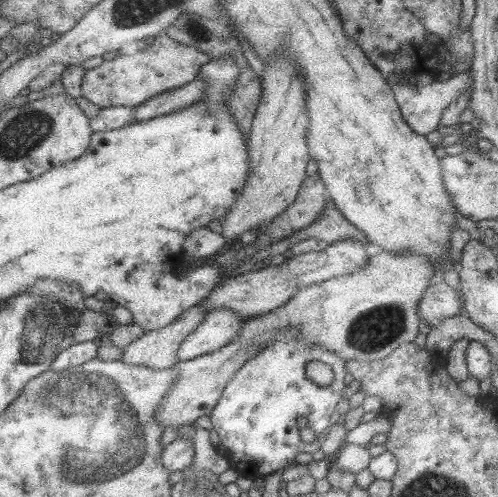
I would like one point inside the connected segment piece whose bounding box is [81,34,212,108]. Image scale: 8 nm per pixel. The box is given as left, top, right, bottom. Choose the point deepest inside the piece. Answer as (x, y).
(123, 80)

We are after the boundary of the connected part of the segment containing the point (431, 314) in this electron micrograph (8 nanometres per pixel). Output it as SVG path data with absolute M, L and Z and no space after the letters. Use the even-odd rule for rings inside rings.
M440 279L424 290L416 308L416 315L420 317L420 320L426 320L432 328L440 325L446 318L460 315L464 304L465 300L456 293L456 289Z

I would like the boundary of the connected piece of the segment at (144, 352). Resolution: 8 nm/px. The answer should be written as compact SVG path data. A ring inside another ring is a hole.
M204 300L184 310L172 324L145 332L124 348L122 362L136 366L148 366L152 370L164 370L175 366L178 360L178 349L190 333L206 317Z

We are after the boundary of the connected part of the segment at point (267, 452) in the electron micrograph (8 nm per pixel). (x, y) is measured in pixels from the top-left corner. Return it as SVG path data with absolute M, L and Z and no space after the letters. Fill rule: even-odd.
M280 329L266 347L254 357L248 358L223 390L217 406L209 415L214 430L229 452L226 458L242 477L265 477L296 462L300 453L311 453L321 449L322 438L332 426L330 417L340 412L343 393L346 390L346 360L336 353L304 343L304 337L296 329ZM313 360L332 366L336 378L330 386L320 386L306 376L306 364ZM298 418L306 418L308 427L318 438L305 444L300 438Z

